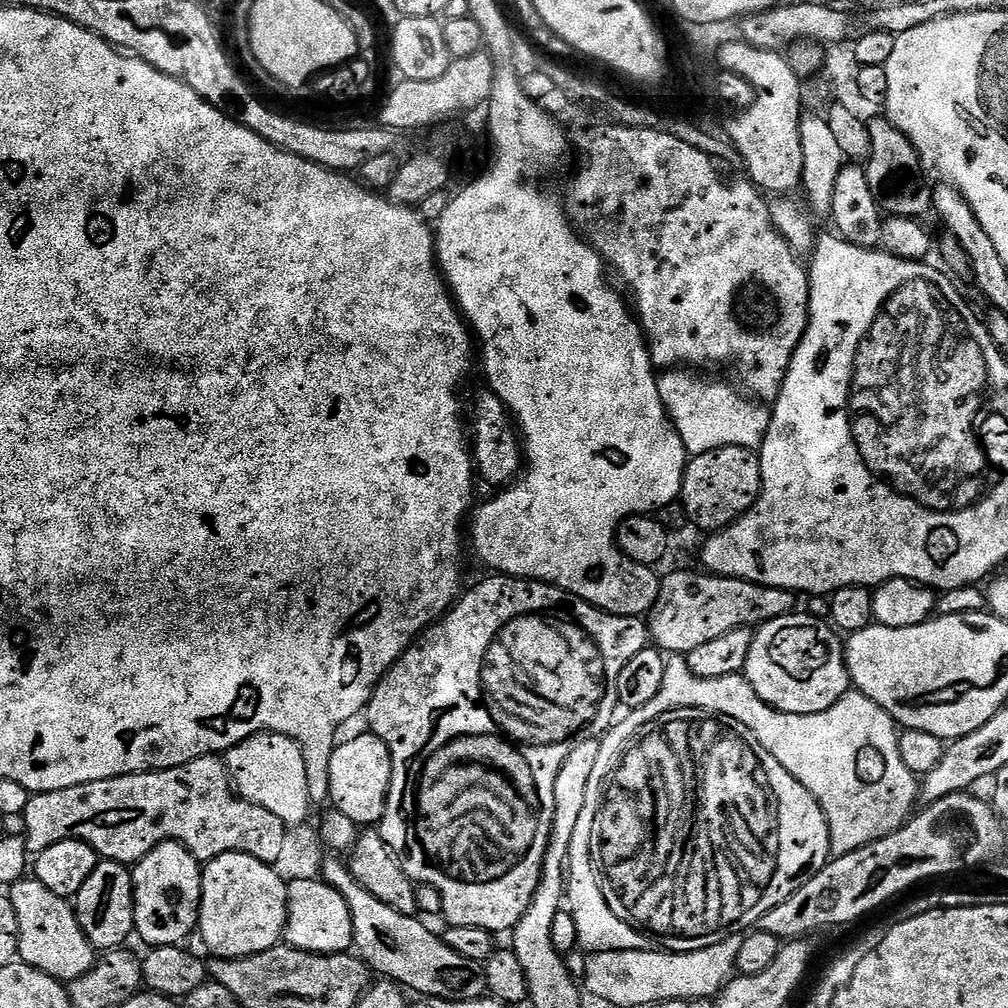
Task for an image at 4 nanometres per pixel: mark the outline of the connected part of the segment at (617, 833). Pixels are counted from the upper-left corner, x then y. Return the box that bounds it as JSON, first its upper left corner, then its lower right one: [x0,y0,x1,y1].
[590,708,832,953]

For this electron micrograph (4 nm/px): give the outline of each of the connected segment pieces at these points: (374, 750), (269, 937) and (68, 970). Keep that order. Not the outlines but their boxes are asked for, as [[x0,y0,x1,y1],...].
[[330,734,392,826],[198,852,289,960],[10,878,98,982]]

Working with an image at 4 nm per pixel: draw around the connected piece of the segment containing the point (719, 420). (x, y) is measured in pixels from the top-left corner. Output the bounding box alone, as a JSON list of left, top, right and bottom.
[658,370,772,457]

